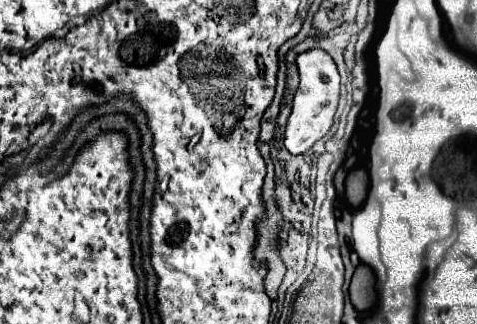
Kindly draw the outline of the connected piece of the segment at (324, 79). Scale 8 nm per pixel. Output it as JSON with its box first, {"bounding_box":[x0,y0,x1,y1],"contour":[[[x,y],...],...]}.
{"bounding_box":[284,49,340,155],"contour":[[[310,49],[298,55],[296,59],[300,71],[300,85],[294,95],[292,113],[286,123],[284,131],[284,147],[292,155],[306,153],[318,139],[322,139],[328,129],[332,127],[332,117],[338,107],[338,93],[340,93],[340,75],[336,69],[334,59],[322,49]]]}

